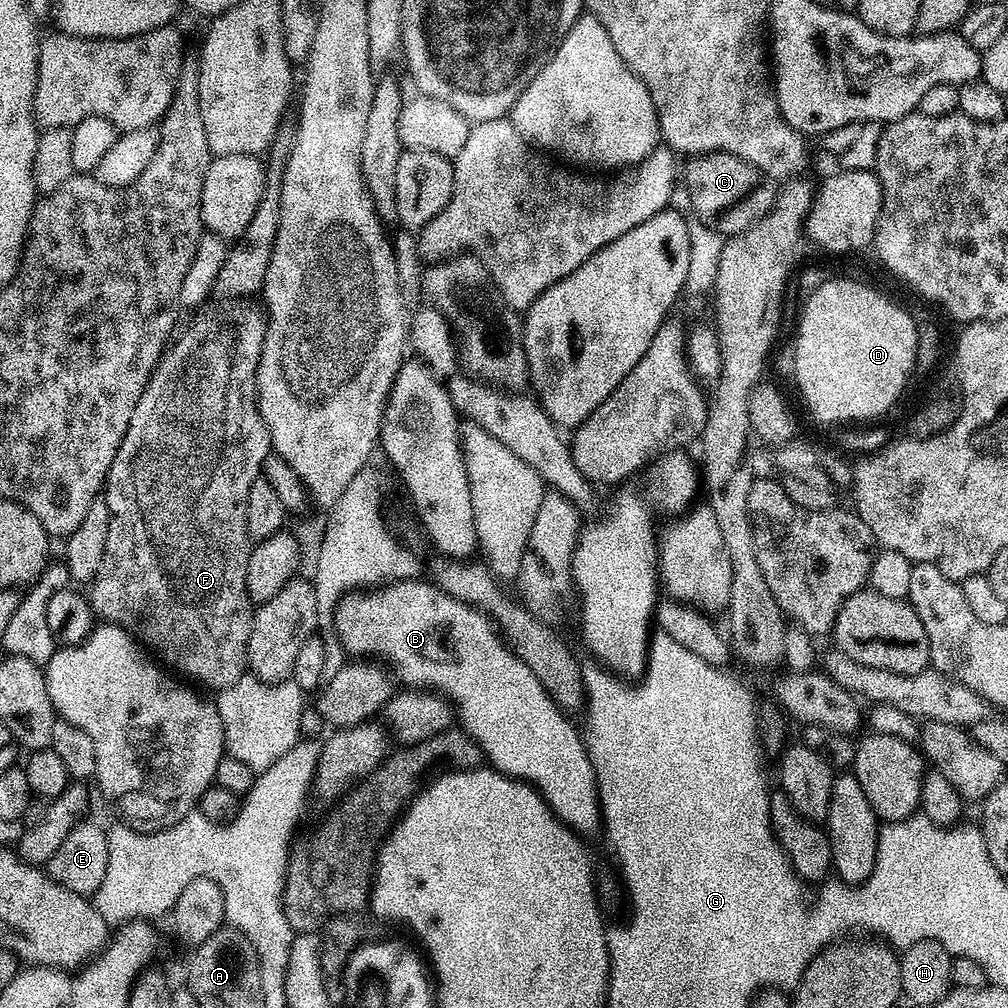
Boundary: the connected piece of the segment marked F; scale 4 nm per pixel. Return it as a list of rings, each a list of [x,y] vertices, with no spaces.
[[[236,302],[233,303],[236,304],[233,308],[228,308],[225,312],[198,321],[180,341],[179,339],[175,341],[176,349],[174,344],[171,351],[156,367],[152,381],[146,386],[134,410],[128,433],[120,443],[116,460],[108,471],[106,499],[110,510],[110,530],[106,538],[106,554],[102,558],[102,566],[95,580],[90,584],[92,611],[101,621],[125,628],[145,649],[155,653],[165,665],[173,664],[177,668],[175,671],[181,677],[189,676],[184,678],[189,681],[197,680],[192,682],[197,685],[205,684],[208,688],[214,688],[213,690],[221,690],[238,682],[244,673],[249,671],[248,643],[252,633],[254,605],[246,590],[246,570],[254,541],[248,534],[248,499],[254,482],[263,473],[264,459],[273,451],[268,423],[260,413],[256,390],[256,371],[260,365],[264,339],[268,334],[268,322],[265,309],[259,303],[258,305],[252,303],[256,302]]]

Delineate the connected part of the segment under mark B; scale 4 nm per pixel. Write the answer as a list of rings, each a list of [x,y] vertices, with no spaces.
[[[413,578],[411,580],[393,580],[392,583],[377,587],[375,590],[360,590],[355,594],[349,594],[340,601],[340,605],[334,613],[334,633],[335,639],[338,641],[345,653],[352,658],[375,658],[377,661],[384,662],[388,659],[389,667],[394,673],[395,679],[400,680],[401,685],[407,686],[412,690],[431,690],[440,693],[441,696],[452,701],[455,711],[458,713],[458,724],[463,731],[469,736],[474,737],[478,742],[478,746],[484,752],[487,763],[493,768],[497,768],[500,772],[505,772],[507,776],[512,776],[516,780],[522,780],[526,784],[532,785],[533,788],[539,790],[544,799],[547,800],[552,811],[560,817],[562,823],[567,824],[573,832],[577,834],[585,834],[584,832],[592,832],[601,827],[602,817],[600,814],[600,790],[596,787],[596,775],[592,769],[592,763],[588,757],[588,750],[584,747],[584,738],[579,727],[576,728],[567,720],[565,709],[561,708],[552,700],[552,696],[542,686],[542,682],[538,682],[538,678],[534,678],[534,670],[530,670],[530,666],[526,666],[526,662],[522,662],[512,653],[511,648],[504,643],[499,631],[494,627],[493,621],[489,619],[480,609],[472,607],[471,604],[465,604],[462,600],[456,600],[449,592],[443,592],[442,589],[436,587],[435,584],[427,579]]]

